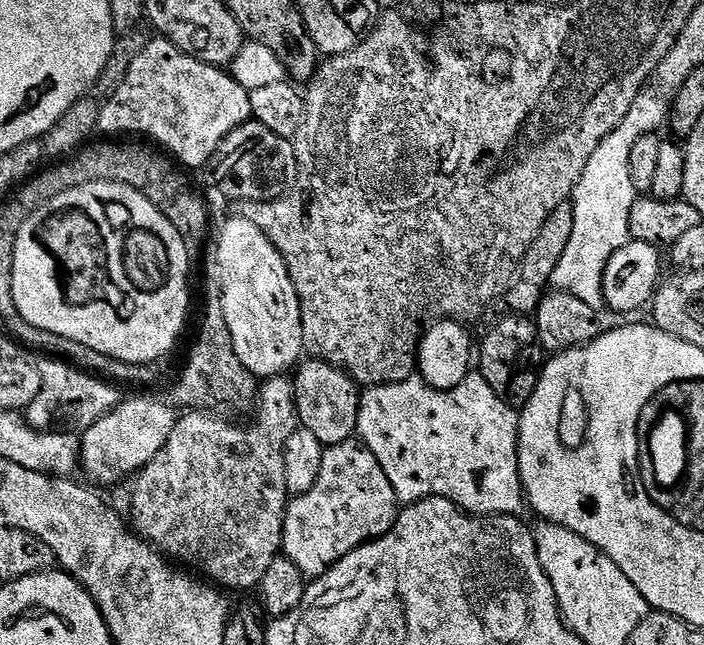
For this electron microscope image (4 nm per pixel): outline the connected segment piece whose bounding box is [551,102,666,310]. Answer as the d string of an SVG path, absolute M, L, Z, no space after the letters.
M637 103L630 114L600 143L598 150L586 162L586 170L576 184L570 197L574 210L574 234L570 234L570 242L562 254L562 258L554 266L551 287L557 292L568 292L574 298L586 302L586 306L597 310L605 307L604 302L604 275L614 253L622 250L630 242L630 210L636 205L638 193L634 182L630 178L630 150L634 150L634 142L638 138L653 135L657 131L656 124L665 123L666 108L660 104Z

